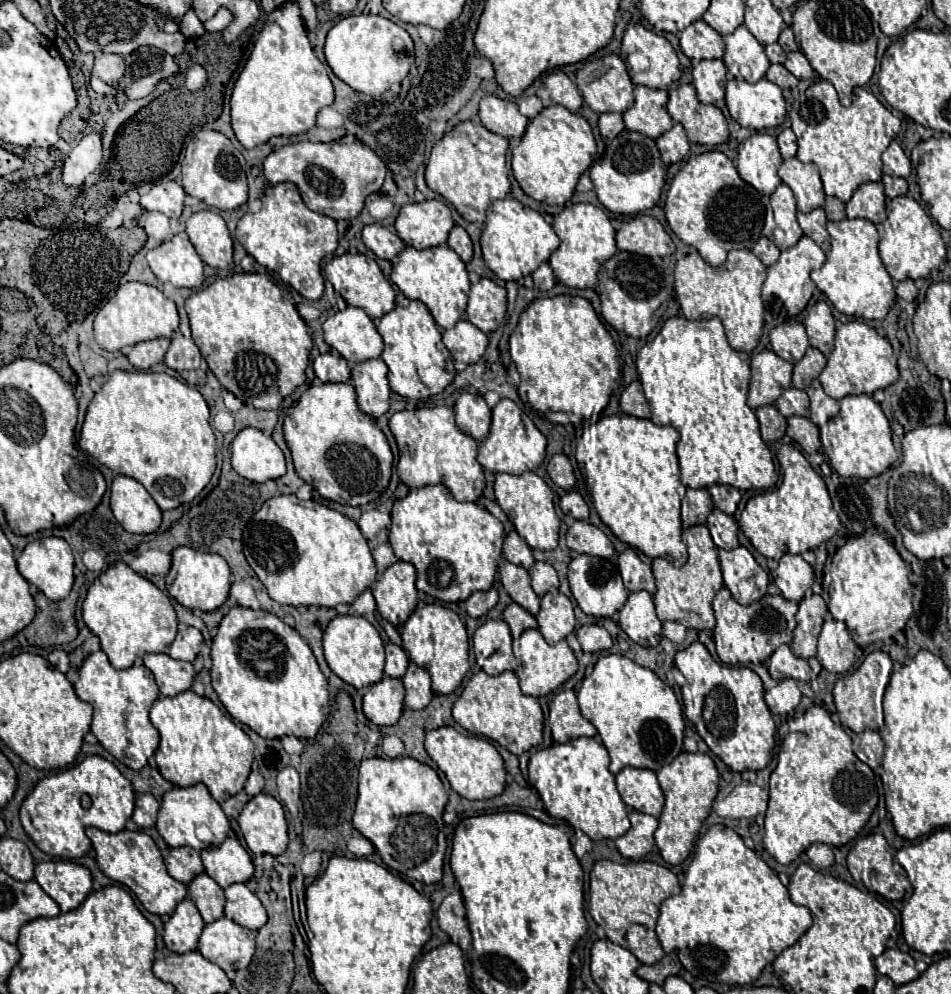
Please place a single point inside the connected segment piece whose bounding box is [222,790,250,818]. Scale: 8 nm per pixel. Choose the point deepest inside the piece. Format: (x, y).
(233, 806)

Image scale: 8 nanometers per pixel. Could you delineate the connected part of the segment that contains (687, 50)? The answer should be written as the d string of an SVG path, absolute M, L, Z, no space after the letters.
M704 20L692 22L684 32L678 34L678 38L682 52L692 62L724 56L724 38L714 28L710 28Z

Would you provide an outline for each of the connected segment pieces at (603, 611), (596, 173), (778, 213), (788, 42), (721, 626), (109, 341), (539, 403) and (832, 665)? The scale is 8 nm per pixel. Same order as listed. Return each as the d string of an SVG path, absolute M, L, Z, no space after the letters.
M588 554L576 556L568 564L568 582L570 582L572 596L576 598L580 610L594 618L612 618L616 612L620 612L620 608L624 606L624 602L628 598L628 590L624 588L622 580L620 580L620 572L618 572L616 564L612 564L606 558L596 558L596 556L588 556Z
M624 130L618 138L614 138L608 144L602 160L590 168L590 180L594 182L598 200L616 214L638 214L650 210L660 198L664 178L666 170L654 140L632 130Z
M780 184L770 196L762 236L771 240L780 251L794 246L802 238L802 228L796 222L796 198L786 184Z
M786 26L778 38L778 44L786 50L786 52L792 52L792 50L798 50L798 44L794 40L794 34L792 34L792 28Z
M722 588L712 600L712 608L716 614L716 628L714 628L716 652L724 664L760 664L766 658L770 658L780 644L790 644L792 640L798 604L782 596L766 594L752 606L740 606L732 598L730 590Z
M126 282L96 314L94 336L104 350L118 352L124 346L132 346L144 340L154 340L162 336L170 338L172 332L178 330L178 324L180 320L178 320L176 304L170 298L166 298L156 286L144 282Z
M580 296L534 300L510 336L510 356L522 378L518 386L522 402L554 424L598 418L620 384L618 348L592 304Z
M828 616L818 638L818 654L816 654L822 668L834 674L844 674L854 666L856 652L858 646L852 640L846 624Z

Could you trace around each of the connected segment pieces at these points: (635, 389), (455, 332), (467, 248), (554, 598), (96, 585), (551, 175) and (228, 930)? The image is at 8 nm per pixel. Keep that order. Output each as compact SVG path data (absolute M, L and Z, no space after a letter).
M634 380L632 384L626 386L626 390L620 396L620 408L636 418L650 418L650 408L648 408L648 400L642 392L642 384L638 380Z
M460 320L454 328L442 332L442 342L456 362L476 364L488 346L488 336L468 320Z
M454 226L454 228L452 228L452 232L450 232L450 236L448 236L448 246L450 246L464 262L470 262L470 258L472 258L472 240L470 240L470 236L466 234L464 228L460 228L460 226Z
M548 592L542 598L542 608L536 620L544 640L548 644L556 644L574 630L576 620L574 620L572 602L560 592Z
M124 562L112 564L88 588L82 604L86 626L100 638L100 646L110 664L118 670L130 668L136 658L150 652L166 652L176 638L178 620L168 596L152 582L130 570Z
M548 106L530 120L522 142L512 150L512 174L530 198L562 206L572 198L578 178L592 166L594 156L596 140L590 124L564 106Z
M222 916L204 926L198 950L206 960L220 966L224 972L234 972L250 964L254 956L254 934Z

